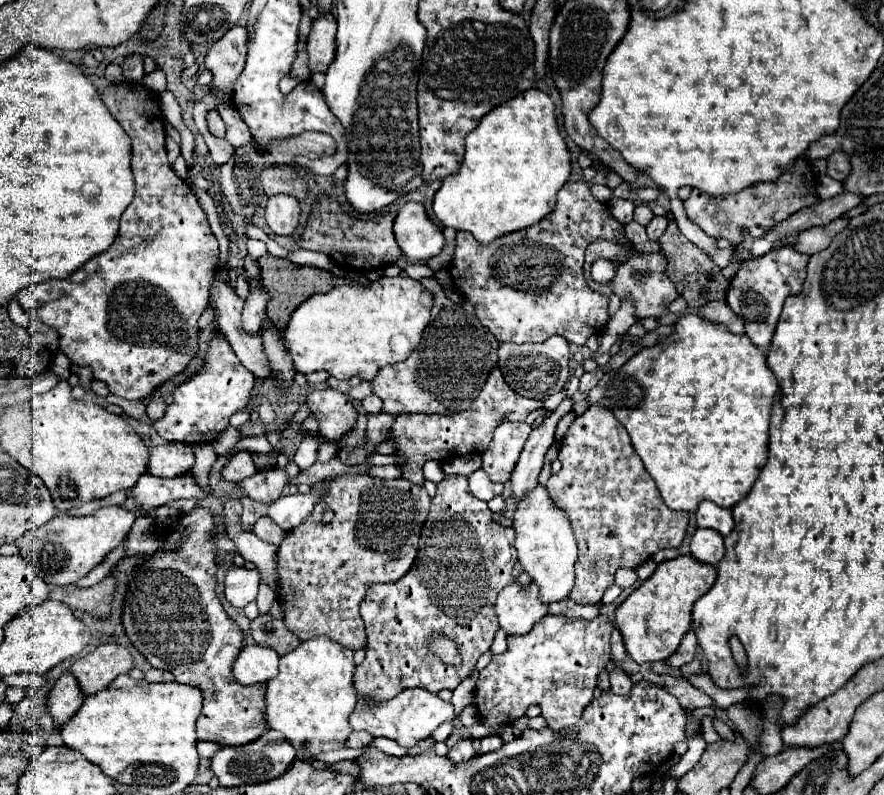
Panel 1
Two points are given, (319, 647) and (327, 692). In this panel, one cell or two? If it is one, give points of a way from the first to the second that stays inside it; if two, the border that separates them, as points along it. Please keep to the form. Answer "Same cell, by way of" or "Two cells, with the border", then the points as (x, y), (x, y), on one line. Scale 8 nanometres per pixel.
Same cell, by way of (328, 670)

